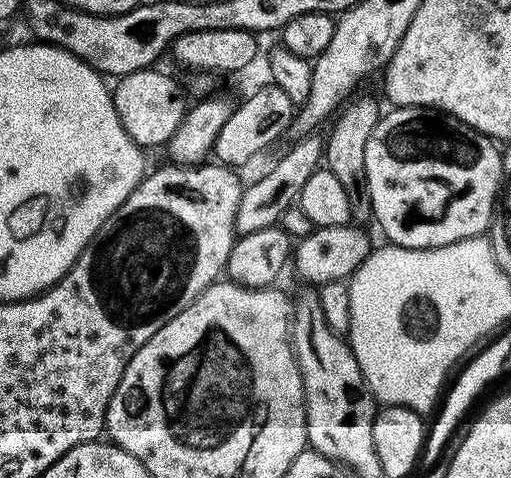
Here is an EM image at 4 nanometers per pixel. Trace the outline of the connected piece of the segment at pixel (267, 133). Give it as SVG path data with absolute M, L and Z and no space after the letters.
M265 84L257 94L252 94L244 103L237 105L232 111L230 120L222 124L222 132L218 132L218 140L214 147L214 158L217 163L229 168L241 168L255 154L260 154L271 142L276 142L289 131L294 121L294 104L282 88Z

